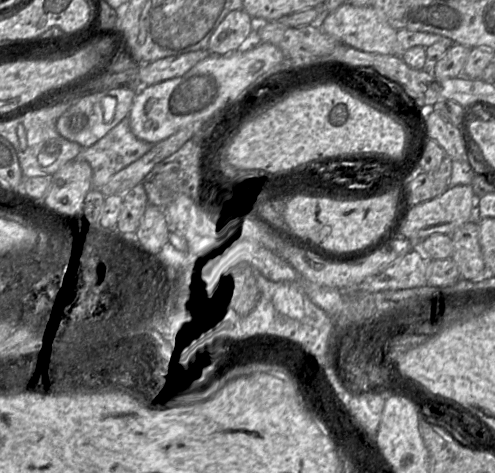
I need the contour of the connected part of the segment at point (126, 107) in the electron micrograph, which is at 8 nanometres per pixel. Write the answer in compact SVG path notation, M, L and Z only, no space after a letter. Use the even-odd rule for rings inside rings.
M117 88L82 97L56 123L58 133L65 139L88 148L103 138L128 116L138 90Z

